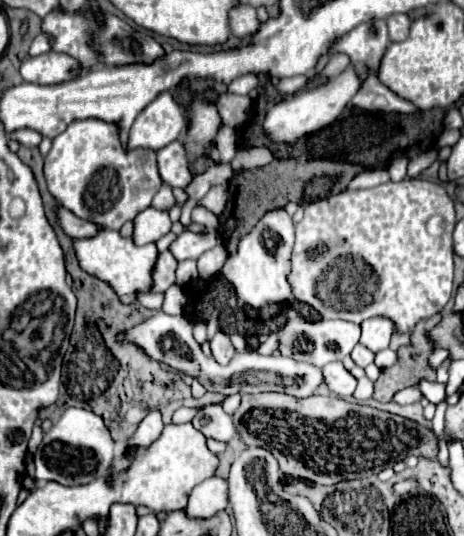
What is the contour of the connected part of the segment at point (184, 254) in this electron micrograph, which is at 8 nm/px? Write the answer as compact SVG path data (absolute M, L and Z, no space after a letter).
M184 232L178 236L178 240L170 246L172 254L178 260L198 260L206 250L222 244L224 238L220 234L192 234L192 232Z

